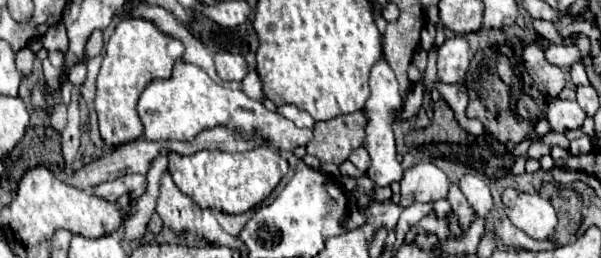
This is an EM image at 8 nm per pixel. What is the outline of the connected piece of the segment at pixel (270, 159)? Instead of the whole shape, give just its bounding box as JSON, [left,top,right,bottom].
[168,144,289,214]

